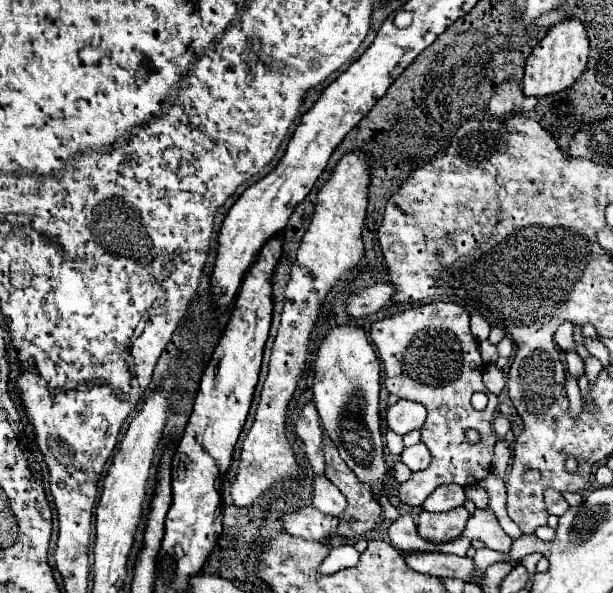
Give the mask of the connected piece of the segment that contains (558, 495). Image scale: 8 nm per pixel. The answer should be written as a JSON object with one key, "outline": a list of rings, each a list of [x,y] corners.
{"outline":[[[554,488],[544,490],[544,502],[546,502],[548,512],[554,514],[554,516],[562,516],[562,514],[566,514],[570,510],[570,504],[564,500],[562,492],[554,490]]]}

